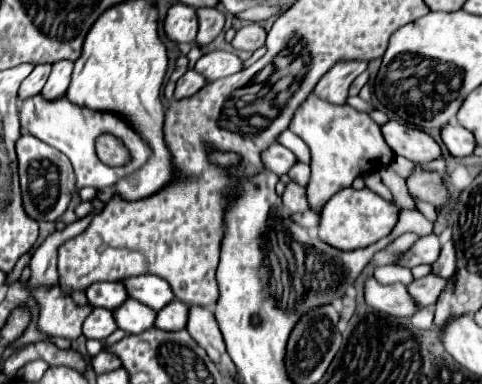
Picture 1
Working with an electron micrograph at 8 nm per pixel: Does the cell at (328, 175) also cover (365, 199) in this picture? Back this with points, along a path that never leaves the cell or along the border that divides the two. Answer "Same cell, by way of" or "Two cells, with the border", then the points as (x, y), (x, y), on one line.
Two cells, with the border (320, 215), (329, 198), (337, 195), (337, 192), (340, 192), (343, 188), (351, 187)

